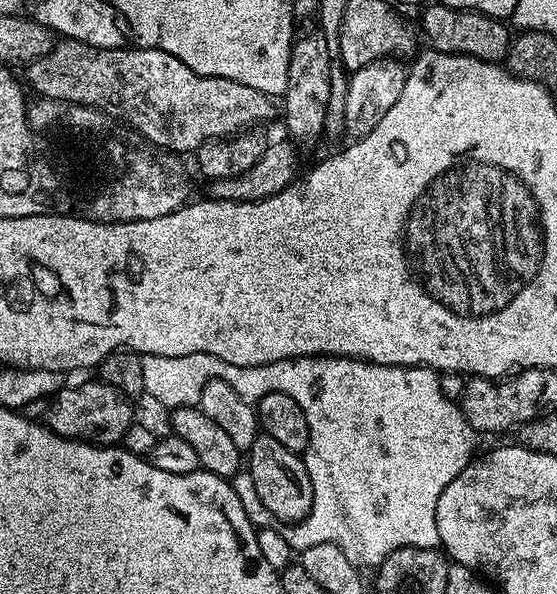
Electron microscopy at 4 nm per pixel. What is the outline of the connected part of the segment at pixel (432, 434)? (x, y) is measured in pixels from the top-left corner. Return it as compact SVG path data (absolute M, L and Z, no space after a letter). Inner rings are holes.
M194 352L190 356L142 357L144 394L167 408L196 406L202 388L210 380L221 378L242 396L242 400L258 404L270 392L282 392L298 400L298 408L306 412L308 448L306 461L314 500L308 515L301 522L283 527L286 543L293 551L314 548L314 544L332 542L346 552L357 564L379 564L403 546L440 546L436 509L442 492L468 467L476 450L478 432L466 420L457 403L442 396L440 374L429 366L383 366L359 358L317 356L315 358L287 358L261 366L239 366L224 362L213 354ZM348 534L356 546L348 543Z

